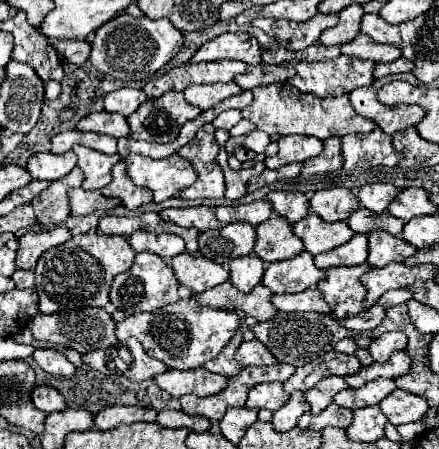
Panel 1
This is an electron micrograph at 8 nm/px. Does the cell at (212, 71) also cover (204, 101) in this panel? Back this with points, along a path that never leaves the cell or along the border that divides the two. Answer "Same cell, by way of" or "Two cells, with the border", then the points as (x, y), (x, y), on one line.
Two cells, with the border (184, 93), (184, 90), (186, 90), (188, 86), (194, 84), (213, 84), (214, 82), (228, 83), (234, 81)

